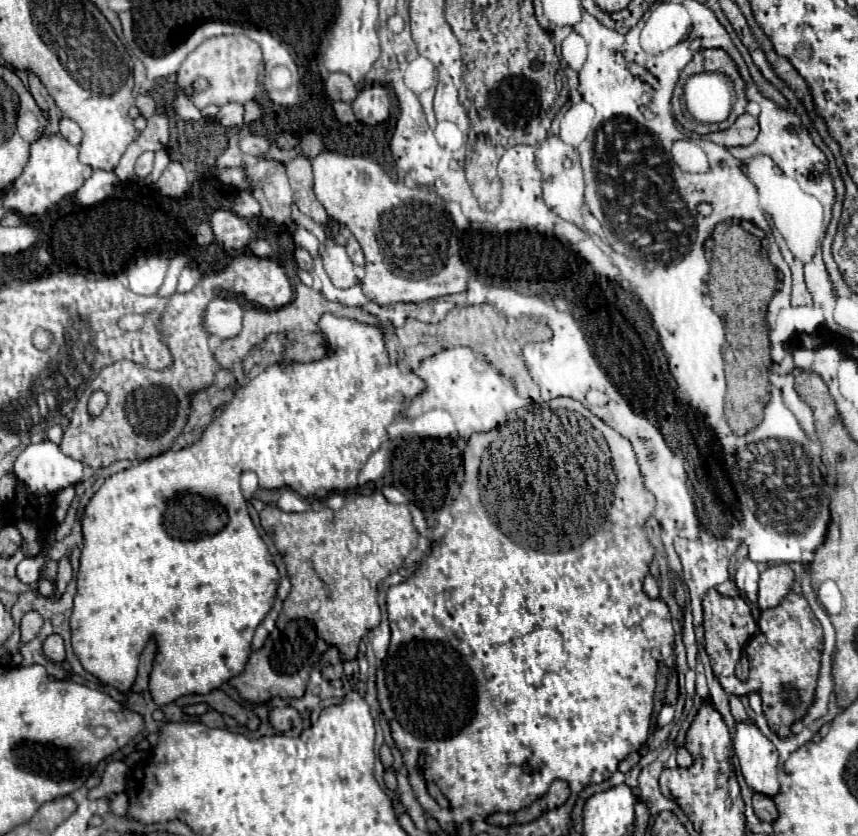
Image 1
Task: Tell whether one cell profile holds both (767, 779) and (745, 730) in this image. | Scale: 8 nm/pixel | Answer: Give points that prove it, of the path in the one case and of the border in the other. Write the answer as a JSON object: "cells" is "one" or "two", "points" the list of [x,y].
{"cells":"one","points":[[770,776]]}

